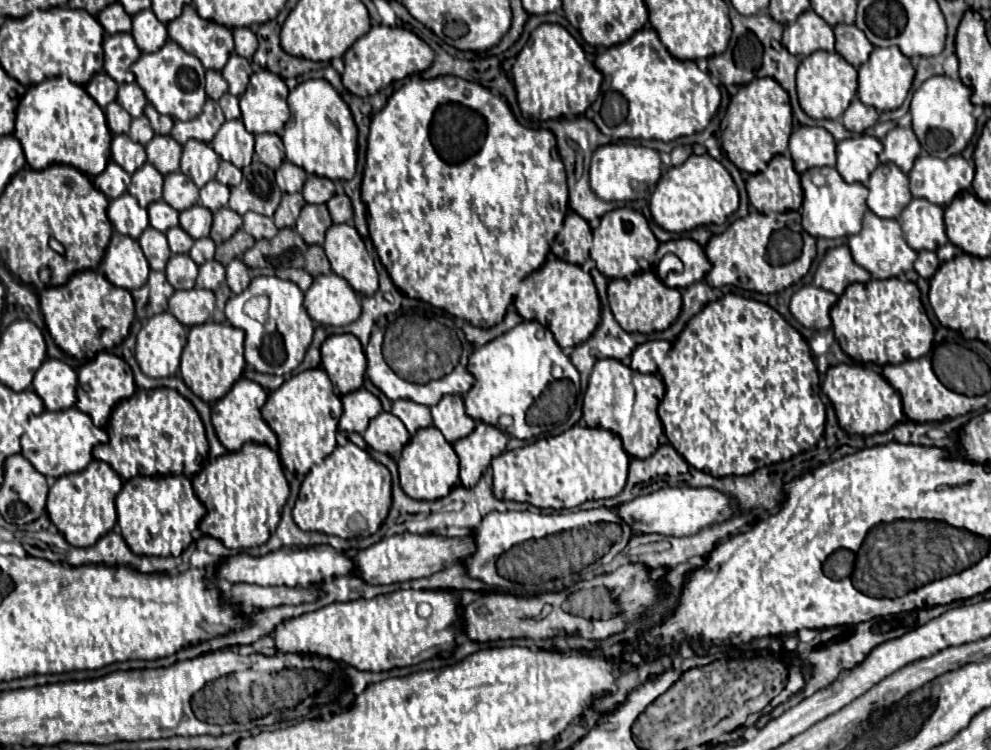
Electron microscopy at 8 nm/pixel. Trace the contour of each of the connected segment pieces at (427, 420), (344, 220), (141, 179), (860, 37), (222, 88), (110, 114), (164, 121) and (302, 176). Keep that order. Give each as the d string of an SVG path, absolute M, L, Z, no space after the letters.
M396 400L392 404L392 414L404 422L404 426L408 428L410 434L416 434L416 430L420 430L420 428L432 426L430 408L416 404L412 400Z
M336 194L332 200L328 200L328 210L334 224L350 224L352 222L352 204L346 194Z
M146 162L142 168L138 168L138 172L132 174L128 194L132 194L142 208L146 208L148 204L162 200L162 184L164 176L150 162Z
M838 24L834 26L836 34L836 52L844 56L854 68L864 64L874 50L874 46L868 42L862 30L858 30L852 24Z
M208 70L206 72L206 94L208 98L212 100L220 100L220 96L228 90L228 84L226 80L222 78L220 72L214 72L214 70Z
M112 102L106 106L106 122L108 122L108 128L112 130L112 134L128 134L132 118L120 104Z
M152 104L146 106L144 114L148 116L148 120L150 120L150 124L152 124L152 128L154 128L156 134L168 134L168 132L172 130L172 124L174 124L172 118L170 118L170 116L162 116L162 114L158 114L156 108L154 108Z
M284 162L275 170L276 184L278 184L282 193L294 194L294 192L300 192L306 178L308 178L308 174L302 168L294 166L292 162Z

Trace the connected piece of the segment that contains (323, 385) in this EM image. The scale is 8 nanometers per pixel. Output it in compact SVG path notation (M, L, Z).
M314 368L292 376L278 390L270 392L262 406L262 416L278 436L278 454L284 468L304 476L336 448L336 428L342 416L342 402L336 396L326 370Z

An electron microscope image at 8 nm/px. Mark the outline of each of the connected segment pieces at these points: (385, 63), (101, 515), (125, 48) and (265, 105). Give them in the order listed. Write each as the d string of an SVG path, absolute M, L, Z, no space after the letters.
M376 24L370 28L368 34L358 38L352 44L352 48L344 54L346 70L342 74L342 84L354 96L362 96L362 98L372 96L394 80L402 80L414 72L424 72L426 68L430 68L432 60L434 60L434 52L414 32Z
M92 460L84 472L60 476L48 492L48 516L72 546L92 546L116 524L114 500L122 488L122 478L100 460Z
M114 34L104 38L104 70L118 84L134 82L130 66L138 60L138 50L132 34Z
M268 70L252 74L246 92L240 96L246 130L250 134L280 134L290 118L286 98L288 88L280 76Z

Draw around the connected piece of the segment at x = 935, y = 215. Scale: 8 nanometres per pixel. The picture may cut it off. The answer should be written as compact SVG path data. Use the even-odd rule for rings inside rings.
M912 198L910 204L898 216L904 238L910 248L938 250L948 242L944 226L944 210L924 198Z

